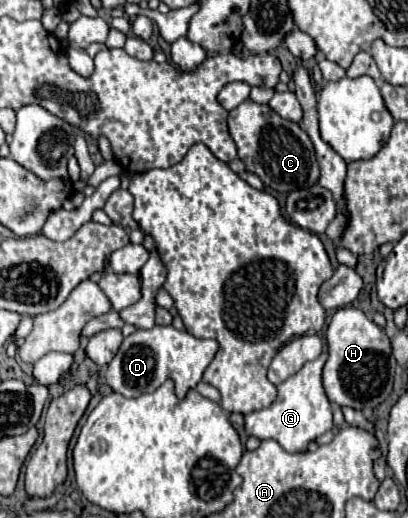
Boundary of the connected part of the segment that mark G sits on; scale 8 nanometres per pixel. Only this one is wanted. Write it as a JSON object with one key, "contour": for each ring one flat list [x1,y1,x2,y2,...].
{"contour":[[328,351,310,363,306,363,298,373,288,377,278,385,276,401,260,411,244,415,244,431,246,435,254,435,258,439,274,439,288,453,302,453,316,437,332,429,332,405,322,387,322,367,328,359]]}

